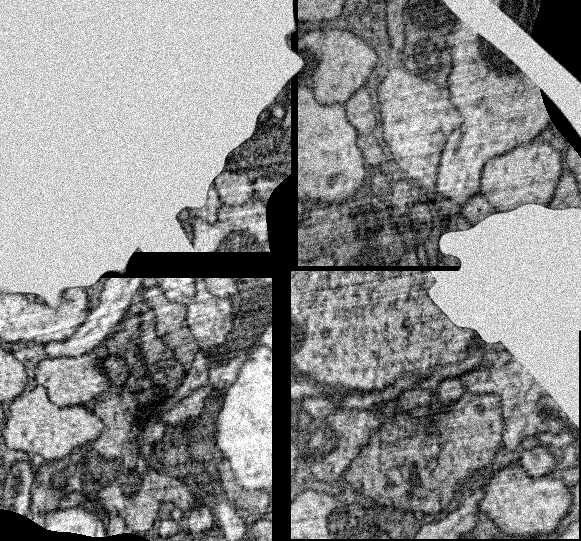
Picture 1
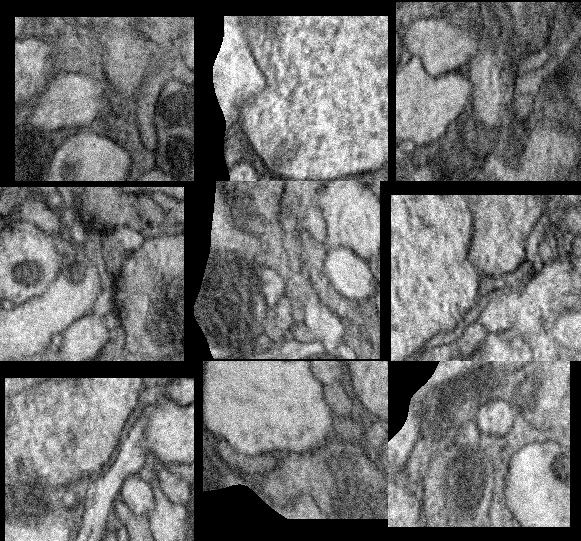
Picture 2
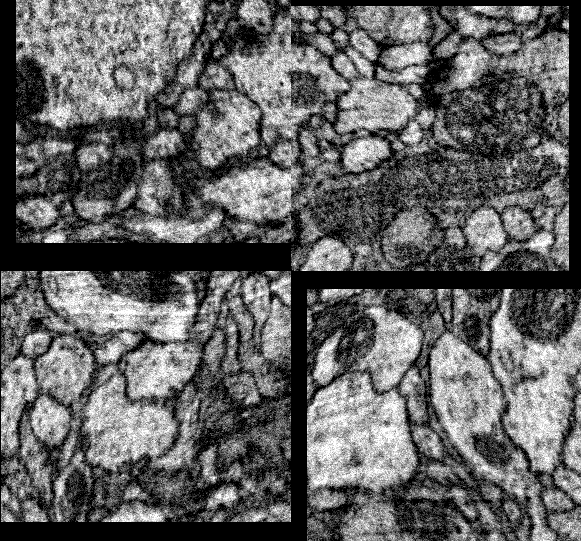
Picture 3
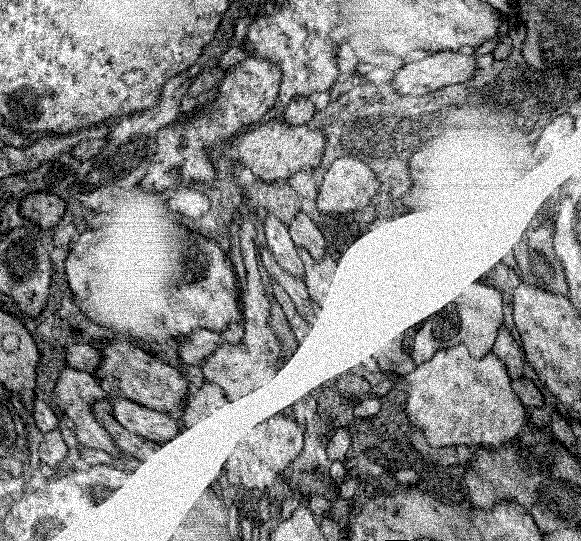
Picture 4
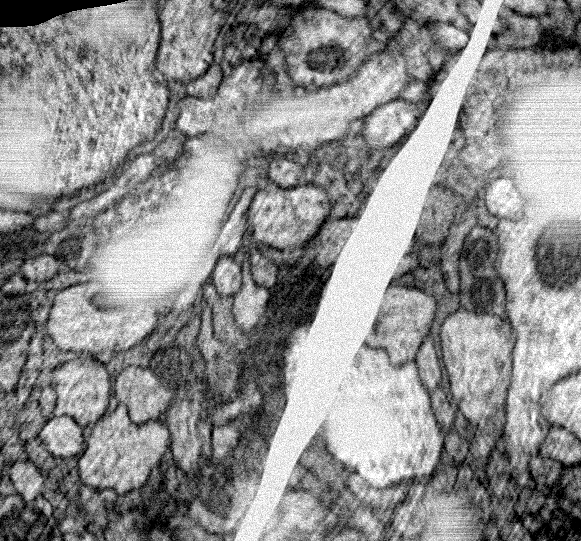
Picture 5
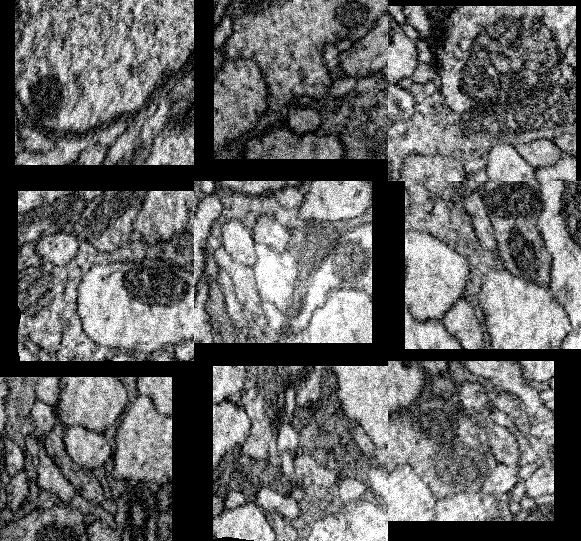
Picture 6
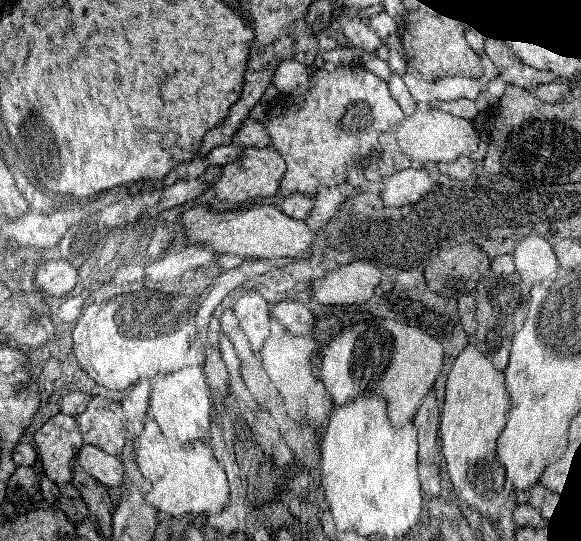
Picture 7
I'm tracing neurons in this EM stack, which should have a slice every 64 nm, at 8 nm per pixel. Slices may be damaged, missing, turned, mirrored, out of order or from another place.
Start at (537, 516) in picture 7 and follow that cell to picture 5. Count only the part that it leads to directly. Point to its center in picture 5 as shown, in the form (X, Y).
(546, 472)

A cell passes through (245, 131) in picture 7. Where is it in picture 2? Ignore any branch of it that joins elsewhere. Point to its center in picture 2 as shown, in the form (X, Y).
(475, 334)

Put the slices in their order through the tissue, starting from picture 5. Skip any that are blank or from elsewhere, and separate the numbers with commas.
5, 2, 1, 6, 4, 3, 7

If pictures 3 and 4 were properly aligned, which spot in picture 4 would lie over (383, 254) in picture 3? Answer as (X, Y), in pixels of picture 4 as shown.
(414, 179)

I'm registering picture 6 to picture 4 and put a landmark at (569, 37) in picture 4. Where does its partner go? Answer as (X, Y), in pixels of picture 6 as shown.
(491, 73)

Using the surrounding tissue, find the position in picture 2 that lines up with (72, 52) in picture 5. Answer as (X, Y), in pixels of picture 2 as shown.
(371, 62)

